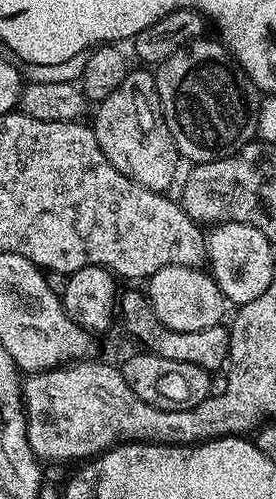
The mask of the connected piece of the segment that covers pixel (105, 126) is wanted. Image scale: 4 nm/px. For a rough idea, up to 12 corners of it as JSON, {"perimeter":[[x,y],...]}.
{"perimeter":[[133,70],[95,108],[95,140],[132,183],[169,190],[154,79]]}

